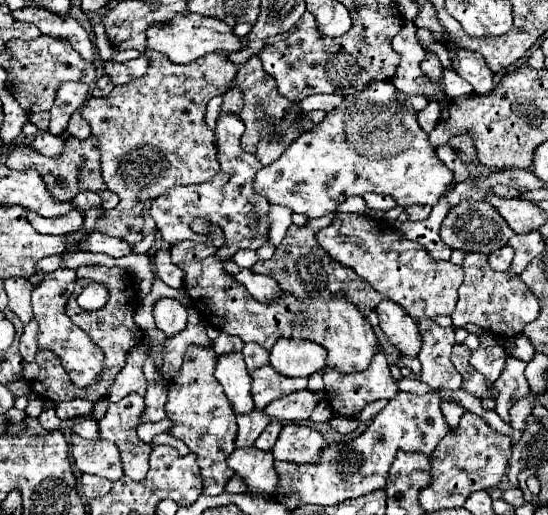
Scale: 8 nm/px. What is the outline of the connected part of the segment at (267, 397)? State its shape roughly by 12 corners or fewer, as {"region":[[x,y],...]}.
{"region":[[271,364],[253,374],[257,410],[307,388],[307,378],[287,378]]}

